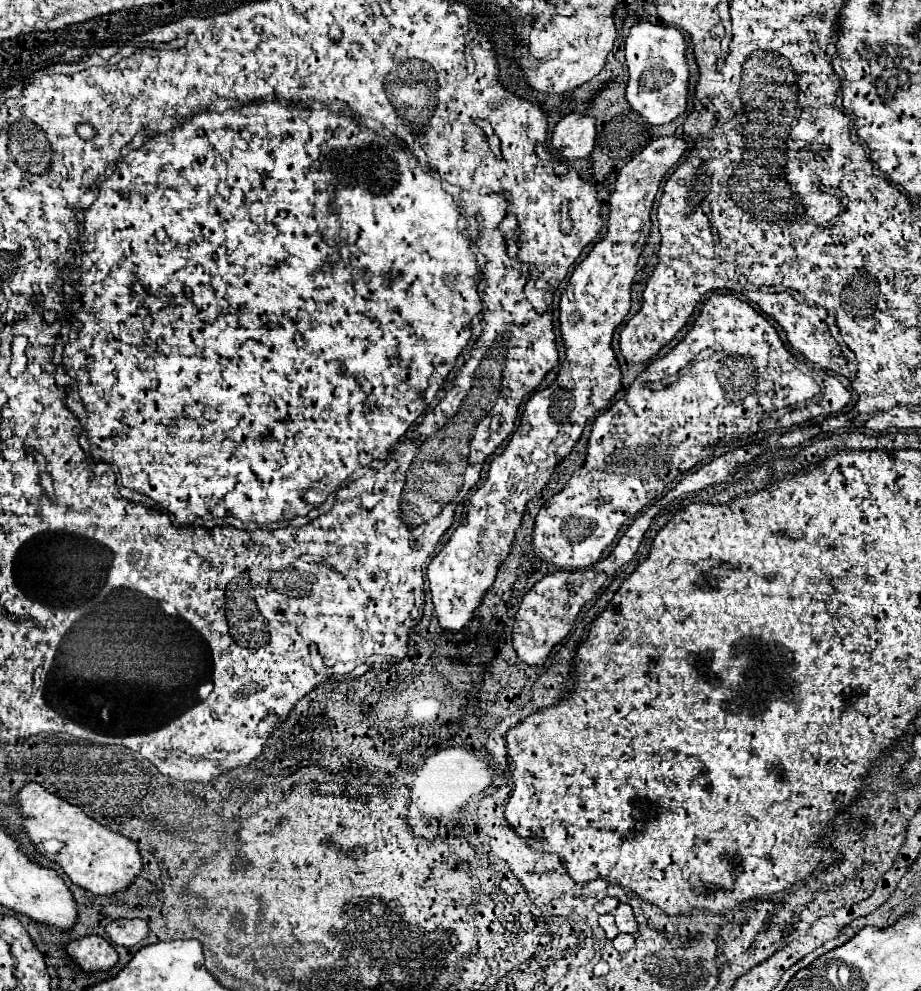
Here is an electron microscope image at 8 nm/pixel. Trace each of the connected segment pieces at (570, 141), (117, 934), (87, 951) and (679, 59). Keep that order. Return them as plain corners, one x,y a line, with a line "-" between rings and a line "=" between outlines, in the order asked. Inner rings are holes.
570,113
564,119
560,119
560,123
554,127
552,145
566,161
576,161
592,153
594,137
594,117
=
114,919
106,925
106,935
116,945
134,947
148,935
148,925
144,919
=
96,935
70,941
66,945
66,953
84,971
106,971
118,961
118,953
114,951
114,947
104,937
=
638,23
626,37
626,65
628,65
628,87
626,101
638,111
650,125
666,125
686,109
686,85
688,65
684,59
686,43
684,35
676,27

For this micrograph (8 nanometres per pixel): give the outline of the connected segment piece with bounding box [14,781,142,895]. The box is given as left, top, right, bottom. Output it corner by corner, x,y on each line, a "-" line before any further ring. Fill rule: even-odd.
36,781
24,783
24,787
14,795
14,801
22,813
22,829
26,835
34,835
36,841
42,837
52,837
64,843
62,857
58,857
58,861
74,885
96,895
110,895
126,889
126,885
130,885
130,881
142,869
142,857
134,841
100,825
80,807
48,793

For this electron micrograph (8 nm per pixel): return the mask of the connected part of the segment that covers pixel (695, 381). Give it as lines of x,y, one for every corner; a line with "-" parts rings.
732,293
710,295
684,339
670,353
654,359
634,379
628,393
598,415
588,439
584,465
536,515
532,551
560,569
586,569
600,559
624,523
660,499
680,475
698,463
728,451
734,441
748,439
758,431
796,427
814,417
838,413
850,403
852,391
838,377
826,371
802,371
798,365
800,361
786,349
778,331
748,301

